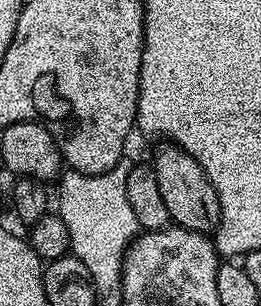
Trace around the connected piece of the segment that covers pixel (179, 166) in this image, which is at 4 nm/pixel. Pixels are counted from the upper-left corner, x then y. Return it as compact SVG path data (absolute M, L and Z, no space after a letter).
M164 143L164 146L157 151L156 158L151 158L150 164L156 172L158 188L162 190L162 199L166 203L166 211L171 224L195 233L215 234L222 224L218 195L206 175L206 171L202 171L202 167L194 158L180 146Z

